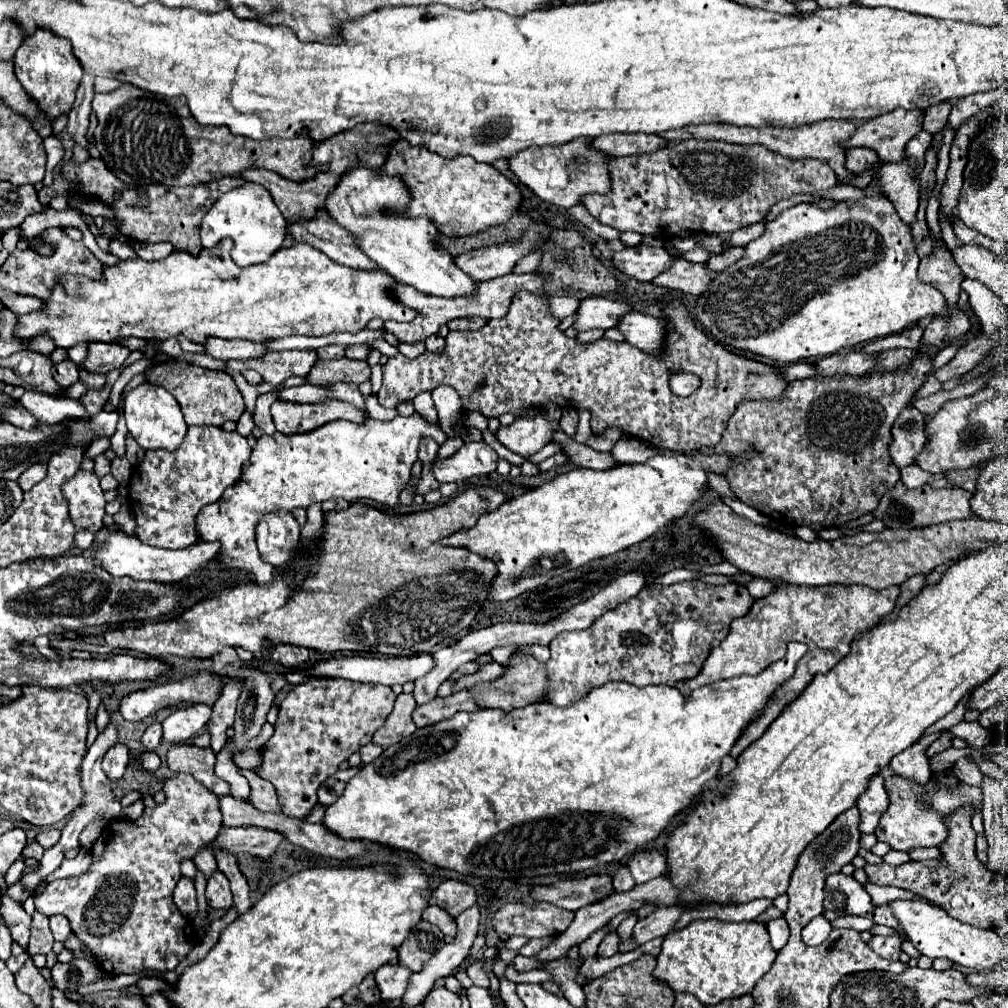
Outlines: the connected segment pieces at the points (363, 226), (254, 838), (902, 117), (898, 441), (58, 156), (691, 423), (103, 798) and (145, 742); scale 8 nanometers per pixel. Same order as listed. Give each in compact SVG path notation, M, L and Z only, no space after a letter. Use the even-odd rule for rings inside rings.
M355 168L355 172L343 176L339 188L331 192L325 208L339 226L357 236L359 244L363 244L363 252L367 252L367 256L371 256L371 260L377 262L379 268L383 268L397 282L409 284L431 296L469 296L477 282L473 282L465 272L459 272L453 258L435 246L435 238L439 236L437 228L423 218L391 216L387 212L391 208L405 208L407 200L409 192L399 176L391 178L381 176L377 170Z
M223 826L213 844L223 844L233 854L249 852L251 856L269 858L277 844L283 840L279 832L267 832L265 828L227 828Z
M897 108L895 112L871 118L855 130L855 134L839 146L849 148L871 148L885 162L901 162L905 158L905 144L921 130L923 112Z
M905 408L895 424L893 424L893 442L889 446L891 452L891 460L895 462L895 466L903 468L909 466L911 460L917 456L917 452L923 448L925 444L925 432L923 432L923 418L921 412L917 408Z
M49 136L43 139L43 146L47 153L46 172L43 179L45 186L51 186L54 177L54 168L62 161L64 156L64 148L56 136Z
M517 292L511 298L511 306L507 314L499 320L489 320L481 330L465 330L465 332L449 332L447 344L443 352L423 352L421 356L409 360L403 354L391 356L383 366L383 384L377 394L379 404L385 408L397 408L401 402L413 400L421 392L433 392L437 386L447 384L457 390L463 412L481 412L485 418L499 418L505 412L513 416L521 416L531 408L539 410L547 402L555 402L557 406L571 408L589 408L591 410L591 430L599 434L609 426L621 428L625 434L635 436L639 440L649 442L659 450L671 452L699 452L701 448L713 448L727 426L727 420L737 410L743 400L763 400L763 398L779 398L785 392L787 382L779 376L775 366L761 364L757 360L745 358L741 354L733 354L723 348L719 342L711 340L705 332L695 326L693 316L679 300L673 300L665 308L671 330L667 332L669 348L665 348L661 358L649 358L645 352L629 346L627 342L611 342L607 338L595 342L581 342L575 338L567 338L559 330L559 318L551 316L549 304L545 296L531 292ZM679 368L685 372L695 372L701 378L701 386L695 394L687 398L679 398L669 388L671 372Z
M109 722L109 724L99 732L99 736L95 738L93 746L87 750L87 756L85 756L85 760L83 760L83 792L85 792L85 800L83 800L83 804L73 812L71 820L65 824L65 828L63 828L63 832L61 832L61 840L59 840L53 848L45 850L45 856L41 858L39 868L37 868L35 872L23 876L25 886L35 886L35 884L37 884L39 880L43 880L49 872L57 870L59 864L63 862L63 854L65 854L67 850L79 846L79 834L83 832L83 828L85 828L91 820L101 818L103 824L109 824L111 820L121 818L121 804L119 804L119 800L117 800L115 794L113 794L111 780L107 780L107 776L103 776L103 770L101 770L101 760L103 760L105 752L107 752L111 746L115 746L115 744L117 744L117 728L115 728L113 722Z
M153 722L153 724L151 724L151 726L145 730L145 734L141 736L141 746L143 746L147 752L153 752L153 750L159 746L161 738L163 738L163 730L161 730L161 724Z

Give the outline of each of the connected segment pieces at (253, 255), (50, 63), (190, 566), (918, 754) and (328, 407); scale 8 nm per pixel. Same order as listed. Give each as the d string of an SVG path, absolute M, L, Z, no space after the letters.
M247 182L219 196L201 222L203 248L213 252L215 244L219 244L223 238L231 238L233 240L231 258L237 266L251 266L265 262L267 258L271 258L273 252L281 248L285 236L287 236L287 222L283 220L279 208L275 208L271 194L261 184L253 182Z
M39 30L33 36L25 38L21 48L15 54L15 76L21 82L27 96L37 102L39 110L47 120L55 120L63 114L69 114L73 108L75 92L81 84L83 68L71 52L71 42L63 40L47 30Z
M113 532L101 546L95 548L95 566L107 570L113 578L129 576L133 580L155 580L155 582L177 582L191 574L195 574L201 566L209 564L219 552L219 542L199 542L191 548L183 548L179 552L161 550L149 544L143 544L135 536L129 536L125 532Z
M935 734L923 736L917 744L907 748L905 752L897 754L891 760L889 768L899 776L907 776L907 778L913 778L917 782L927 782L931 778L931 772L929 772L929 762L927 762L925 752L933 740L935 740Z
M323 400L315 404L295 404L295 402L275 402L271 406L271 416L277 432L281 434L303 434L311 432L333 420L365 422L367 412L343 402L343 400Z

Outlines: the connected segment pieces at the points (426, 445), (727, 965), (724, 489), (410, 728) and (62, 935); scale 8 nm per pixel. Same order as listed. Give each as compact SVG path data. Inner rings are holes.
M425 438L421 444L419 444L419 460L423 462L423 470L427 472L429 466L433 466L433 460L437 456L437 450L439 450L439 444L433 440L433 438Z
M697 920L665 936L653 976L673 992L689 992L703 1004L719 1004L721 1000L749 994L767 974L775 956L767 928L759 922Z
M707 472L707 478L709 478L709 484L711 484L711 488L713 488L713 490L715 490L717 494L737 499L737 497L730 489L729 483L725 479L725 477L719 476L719 474L715 474L715 472L711 472L711 474Z
M399 694L393 712L389 714L385 726L375 732L373 742L387 748L391 744L397 744L401 738L411 736L417 730L417 726L411 720L411 712L415 710L415 706L417 704L413 694Z
M53 916L51 918L51 932L53 932L55 940L65 942L71 936L71 928L67 924L67 918L65 916Z

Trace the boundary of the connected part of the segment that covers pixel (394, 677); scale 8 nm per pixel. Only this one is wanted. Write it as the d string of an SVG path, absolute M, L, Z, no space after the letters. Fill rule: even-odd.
M343 656L343 658L329 658L321 660L313 668L313 676L325 678L325 676L337 676L353 682L377 682L385 686L395 686L395 684L405 684L413 682L419 676L427 674L433 668L433 658L431 656L407 656L407 658L387 658L387 656Z

